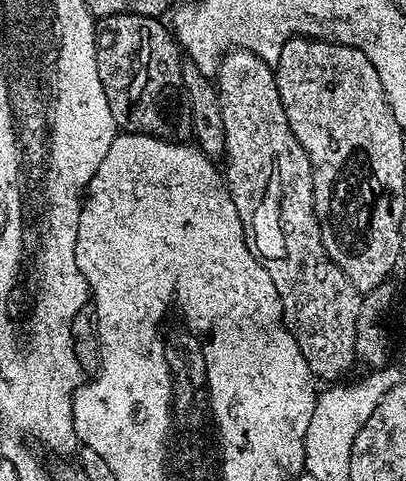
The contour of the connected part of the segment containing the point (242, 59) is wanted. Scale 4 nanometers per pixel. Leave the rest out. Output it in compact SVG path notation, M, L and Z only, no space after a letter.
M234 49L218 63L215 82L221 98L225 134L223 178L235 201L235 209L239 209L253 253L263 269L267 269L267 277L271 277L275 293L279 293L285 328L295 337L314 376L318 380L340 380L337 378L347 374L357 359L357 312L361 309L363 295L355 289L355 285L351 285L347 273L331 261L321 240L319 221L313 212L311 161L295 133L291 133L287 113L283 113L274 68L255 57L255 53Z

